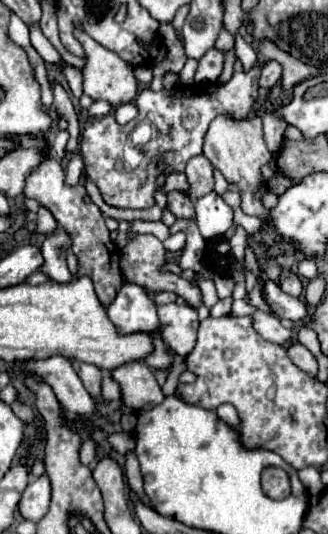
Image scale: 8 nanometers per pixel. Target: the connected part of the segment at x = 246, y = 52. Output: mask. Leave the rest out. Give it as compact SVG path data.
M240 33L234 35L234 41L236 41L236 43L234 43L236 59L242 63L242 69L244 69L244 71L250 71L250 69L258 63L258 53L256 53L256 49L254 49L250 43L246 43Z

